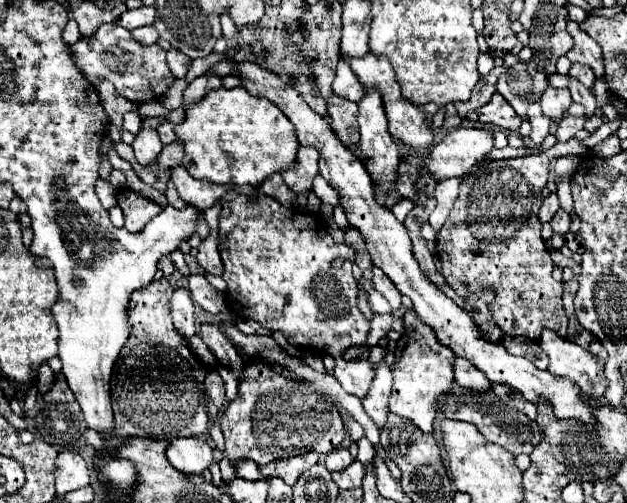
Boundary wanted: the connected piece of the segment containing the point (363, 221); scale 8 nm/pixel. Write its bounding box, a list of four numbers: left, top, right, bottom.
[232,61,594,423]

